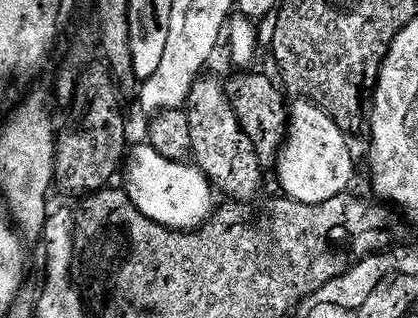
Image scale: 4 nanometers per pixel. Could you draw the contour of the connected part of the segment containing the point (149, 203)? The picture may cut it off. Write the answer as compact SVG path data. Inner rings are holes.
M142 143L126 152L123 175L124 171L123 192L129 197L129 202L147 219L164 229L192 231L205 224L215 212L215 190L196 164L168 160L161 157L150 144Z

